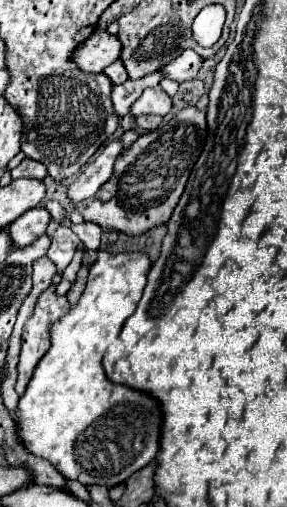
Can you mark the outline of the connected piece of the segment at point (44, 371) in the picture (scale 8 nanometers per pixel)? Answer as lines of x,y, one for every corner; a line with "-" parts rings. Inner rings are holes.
97,249
97,261
89,269
87,287
77,303
59,323
51,327
51,347
39,361
33,379
19,399
19,437
35,453
59,469
67,479
77,479
83,485
107,485
113,487
129,479
131,473
143,469
161,447
161,427
163,409
159,401
139,389
127,385
115,385
107,381
103,369
103,355
113,339
121,333
121,327
129,315
135,313
137,303
147,285
147,273
151,269
151,259
147,253
111,253
107,249

